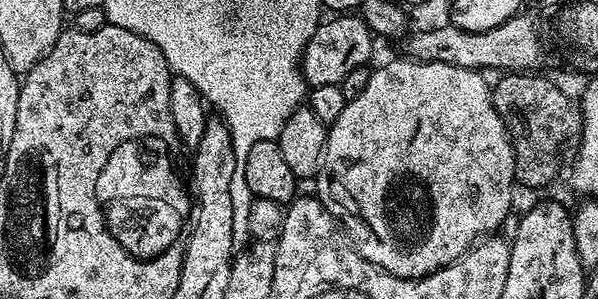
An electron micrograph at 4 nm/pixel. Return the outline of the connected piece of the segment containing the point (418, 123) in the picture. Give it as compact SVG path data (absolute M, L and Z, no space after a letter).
M400 57L374 70L367 81L367 89L359 97L346 102L339 121L328 124L325 137L325 155L321 158L321 170L315 176L317 183L316 198L337 218L346 235L358 253L376 267L382 267L387 273L404 279L421 279L433 275L440 267L451 265L455 260L466 255L482 237L498 230L497 226L509 215L513 207L513 187L515 188L515 157L513 143L509 140L507 129L493 104L490 84L485 84L486 76L479 71L463 69L455 65L442 63L424 63L418 59Z

